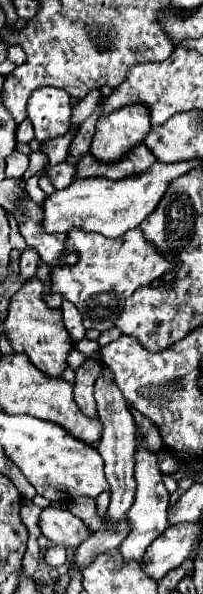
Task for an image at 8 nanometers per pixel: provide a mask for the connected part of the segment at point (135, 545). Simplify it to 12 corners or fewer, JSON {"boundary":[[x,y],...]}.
{"boundary":[[136,445],[136,493],[124,559],[142,561],[164,531],[170,493],[158,457]]}

